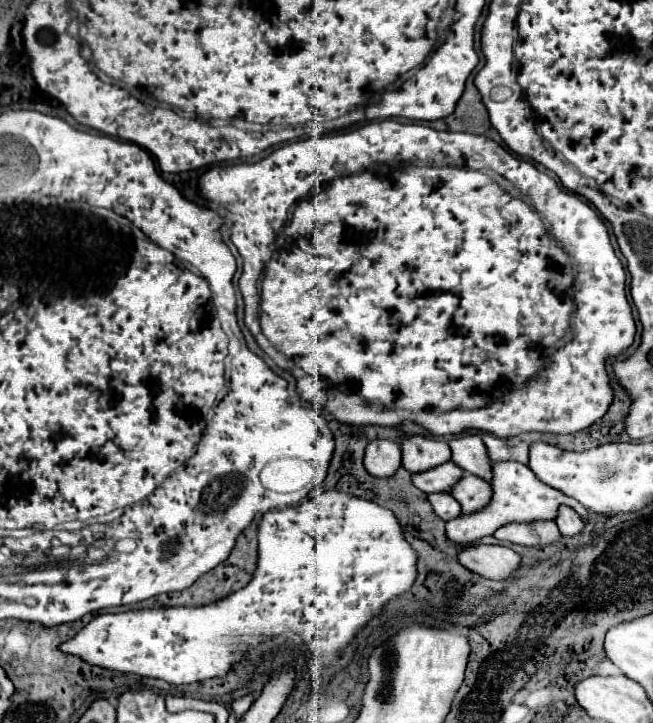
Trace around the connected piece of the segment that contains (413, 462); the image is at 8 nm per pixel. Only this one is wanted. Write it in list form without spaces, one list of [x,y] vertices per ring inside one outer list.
[[[409,437],[401,445],[403,449],[403,467],[409,473],[423,473],[437,465],[443,465],[451,459],[451,449],[447,443],[437,443],[427,437]]]

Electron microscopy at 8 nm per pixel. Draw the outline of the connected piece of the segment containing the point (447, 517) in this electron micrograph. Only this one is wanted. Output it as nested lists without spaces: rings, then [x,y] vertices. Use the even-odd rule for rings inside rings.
[[[431,493],[429,501],[431,501],[435,513],[439,517],[443,517],[443,521],[451,521],[461,515],[461,505],[451,497],[451,493]]]

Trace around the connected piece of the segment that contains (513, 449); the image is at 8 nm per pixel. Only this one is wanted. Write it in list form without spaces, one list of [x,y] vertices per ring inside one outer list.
[[[485,433],[483,443],[485,443],[493,463],[497,463],[497,461],[517,461],[517,463],[527,465],[527,461],[529,461],[529,445],[523,443],[523,441],[499,439],[499,437],[493,437],[493,435]]]

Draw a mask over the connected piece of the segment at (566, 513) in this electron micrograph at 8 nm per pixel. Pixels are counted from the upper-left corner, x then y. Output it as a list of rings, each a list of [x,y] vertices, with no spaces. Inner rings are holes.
[[[567,507],[559,509],[559,517],[555,523],[557,523],[561,535],[565,535],[565,537],[575,537],[575,535],[583,533],[583,529],[585,529],[585,525],[577,517],[577,513],[573,509],[567,509]]]

